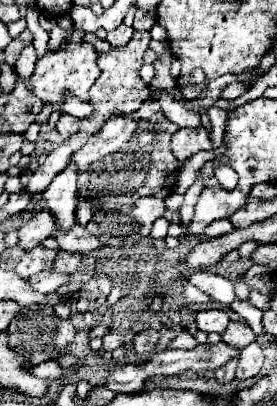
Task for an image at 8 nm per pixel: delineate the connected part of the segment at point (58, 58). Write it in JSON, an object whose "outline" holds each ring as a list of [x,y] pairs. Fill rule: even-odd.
{"outline":[[[73,30],[71,36],[67,38],[67,44],[63,44],[57,52],[47,52],[43,58],[37,60],[35,72],[31,76],[31,88],[33,94],[43,102],[43,104],[51,104],[55,110],[61,108],[61,104],[65,102],[67,96],[77,96],[77,98],[85,98],[85,94],[89,92],[89,88],[95,84],[95,80],[99,78],[99,66],[97,66],[97,50],[93,48],[93,44],[83,40],[85,32],[81,30]]]}

